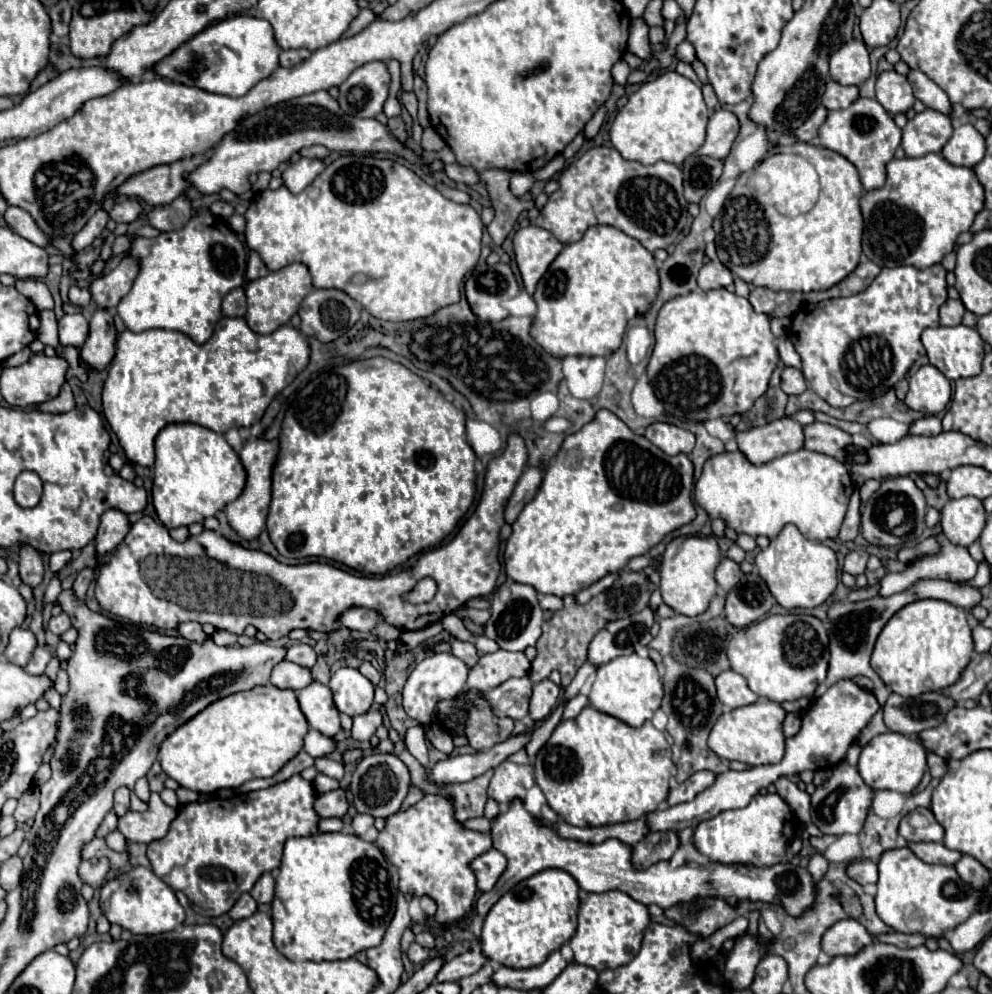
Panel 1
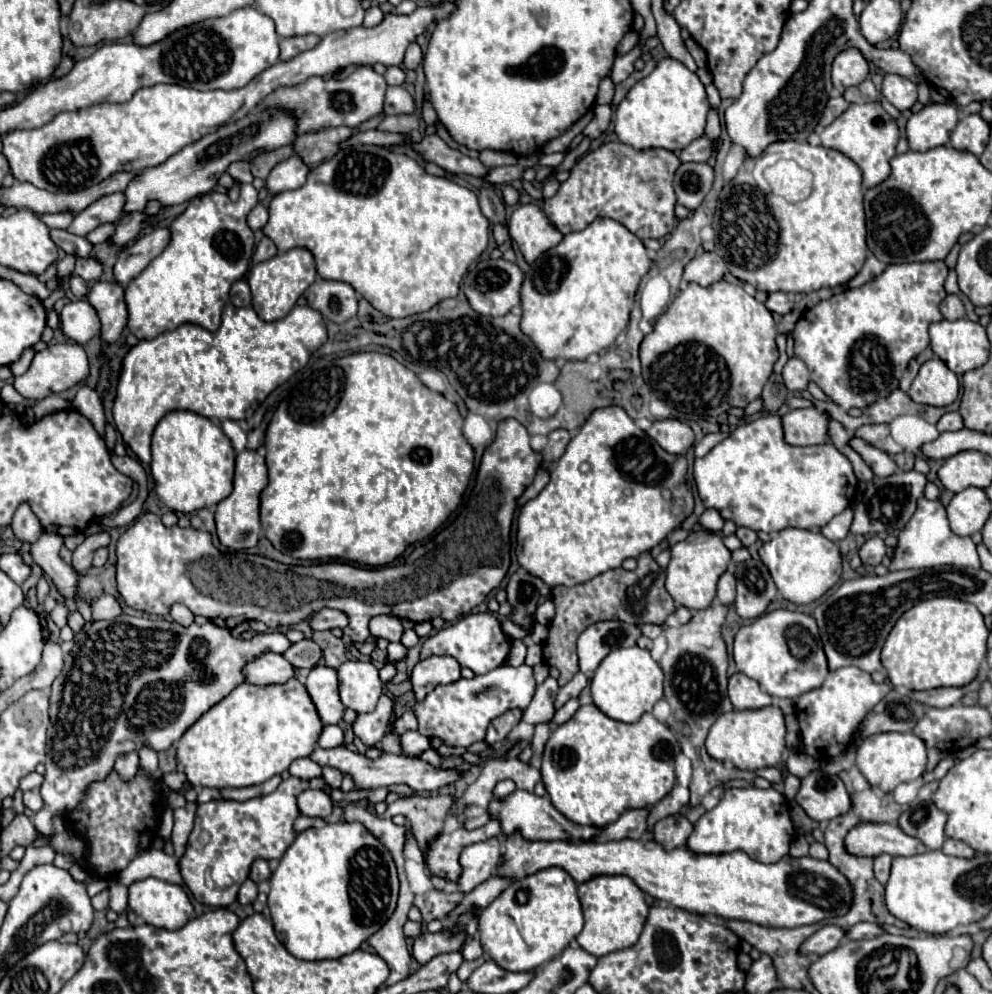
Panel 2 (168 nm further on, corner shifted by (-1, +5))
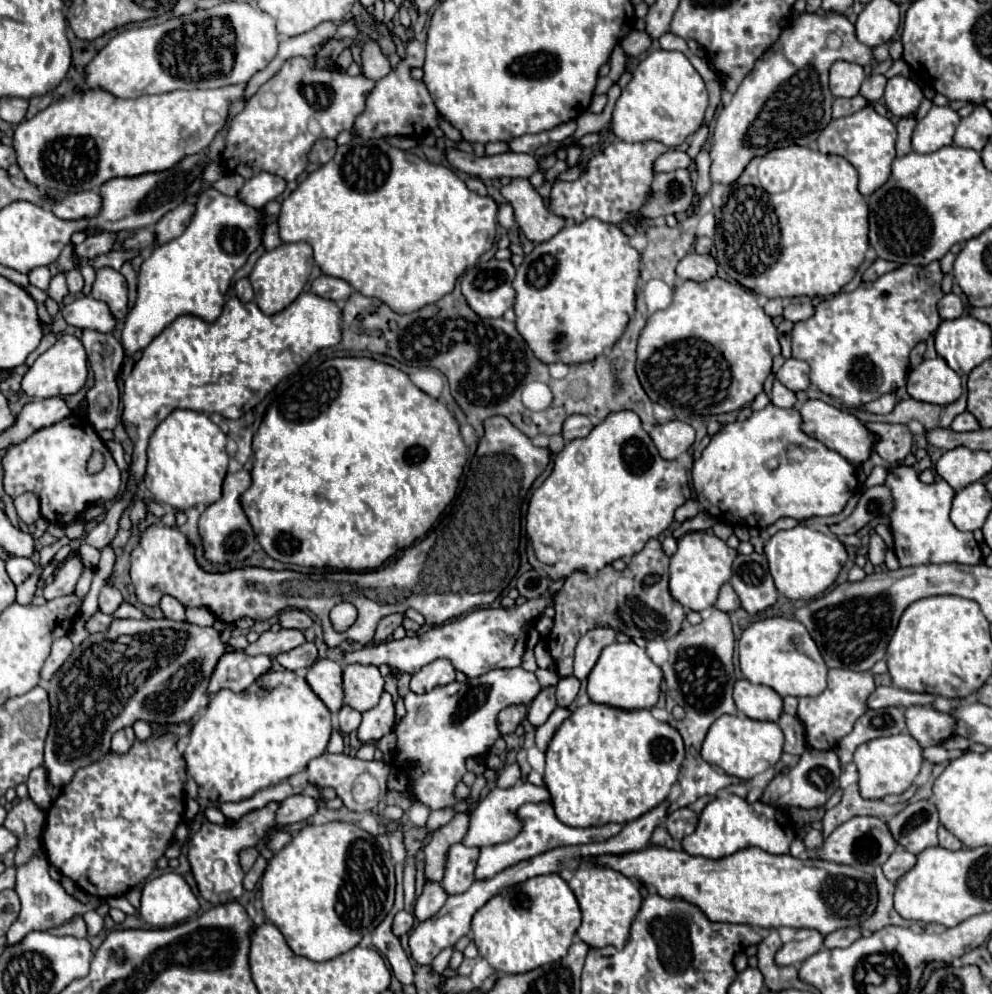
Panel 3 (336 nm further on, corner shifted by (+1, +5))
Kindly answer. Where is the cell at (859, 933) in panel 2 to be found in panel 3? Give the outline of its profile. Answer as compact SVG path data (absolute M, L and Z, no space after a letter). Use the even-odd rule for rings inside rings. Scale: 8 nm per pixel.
M843 927L843 929L837 929L833 933L829 933L825 937L825 947L827 949L835 949L835 947L847 947L851 945L853 941L857 941L861 937L861 931L855 929L855 927Z

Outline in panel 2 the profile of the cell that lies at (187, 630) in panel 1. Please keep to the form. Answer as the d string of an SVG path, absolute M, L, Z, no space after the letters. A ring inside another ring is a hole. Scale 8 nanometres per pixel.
M175 603L175 605L171 607L169 615L171 615L171 617L173 617L173 621L175 621L175 623L179 623L179 625L191 625L191 623L193 623L193 613L191 613L185 605Z

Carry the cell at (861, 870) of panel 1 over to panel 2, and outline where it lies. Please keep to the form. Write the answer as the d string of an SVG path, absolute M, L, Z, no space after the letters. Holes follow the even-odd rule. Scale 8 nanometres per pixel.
M891 855L875 857L875 877L877 877L877 881L881 881L883 885L885 885L885 883L887 883L887 879L889 879L891 861L893 861L893 857L891 857Z

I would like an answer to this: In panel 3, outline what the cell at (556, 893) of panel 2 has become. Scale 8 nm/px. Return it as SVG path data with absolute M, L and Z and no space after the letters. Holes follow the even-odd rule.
M549 873L519 883L489 899L473 915L471 929L479 955L487 959L495 971L515 975L565 957L579 925L581 911L573 891L557 873Z

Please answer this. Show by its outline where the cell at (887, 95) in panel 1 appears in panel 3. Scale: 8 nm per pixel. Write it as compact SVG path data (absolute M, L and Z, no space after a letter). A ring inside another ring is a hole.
M891 77L885 87L885 105L897 117L909 117L917 111L923 93L907 77Z

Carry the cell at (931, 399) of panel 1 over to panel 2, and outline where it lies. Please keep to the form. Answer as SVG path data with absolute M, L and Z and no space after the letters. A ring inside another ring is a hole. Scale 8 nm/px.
M937 357L925 361L909 389L909 397L915 403L933 407L947 407L959 395L957 375Z

